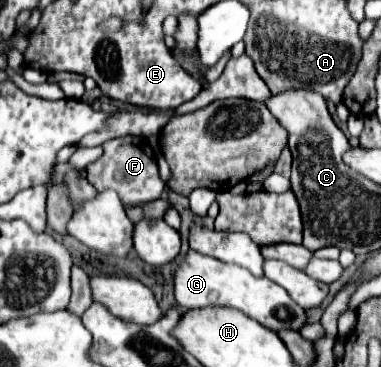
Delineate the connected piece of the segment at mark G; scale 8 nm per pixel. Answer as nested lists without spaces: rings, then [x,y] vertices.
[[[189,250],[187,258],[179,264],[175,272],[175,298],[177,304],[195,310],[195,308],[207,308],[207,306],[227,306],[241,310],[249,318],[255,318],[265,328],[273,332],[281,330],[301,330],[307,324],[307,314],[293,298],[287,294],[285,288],[277,286],[269,278],[257,278],[249,274],[249,270],[233,264],[225,264],[217,258],[199,254]]]

